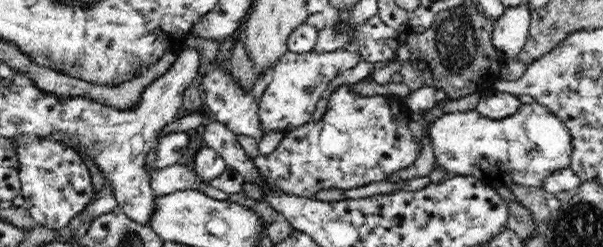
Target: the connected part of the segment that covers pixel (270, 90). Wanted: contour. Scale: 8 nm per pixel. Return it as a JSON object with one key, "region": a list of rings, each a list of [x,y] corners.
{"region":[[[354,48],[324,53],[318,53],[317,50],[294,53],[288,50],[274,65],[274,69],[271,69],[270,81],[259,99],[259,118],[263,133],[285,133],[312,122],[316,103],[328,83],[338,74],[356,67],[360,61],[362,57]]]}

